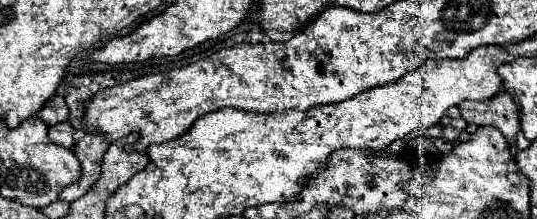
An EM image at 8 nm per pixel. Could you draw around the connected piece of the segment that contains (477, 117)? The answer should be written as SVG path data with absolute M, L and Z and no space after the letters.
M500 91L496 97L492 97L490 101L484 101L484 103L462 101L458 105L458 109L460 109L460 117L466 123L492 125L492 127L500 129L508 141L512 155L516 157L516 153L518 153L516 135L520 131L520 115L518 115L514 99L506 91Z

